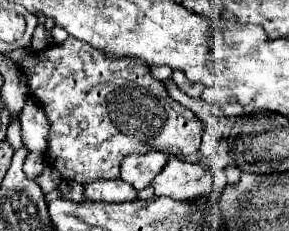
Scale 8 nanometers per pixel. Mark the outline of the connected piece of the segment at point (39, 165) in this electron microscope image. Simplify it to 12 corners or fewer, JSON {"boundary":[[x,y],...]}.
{"boundary":[[31,152],[23,172],[29,180],[37,180],[45,168],[43,154]]}

